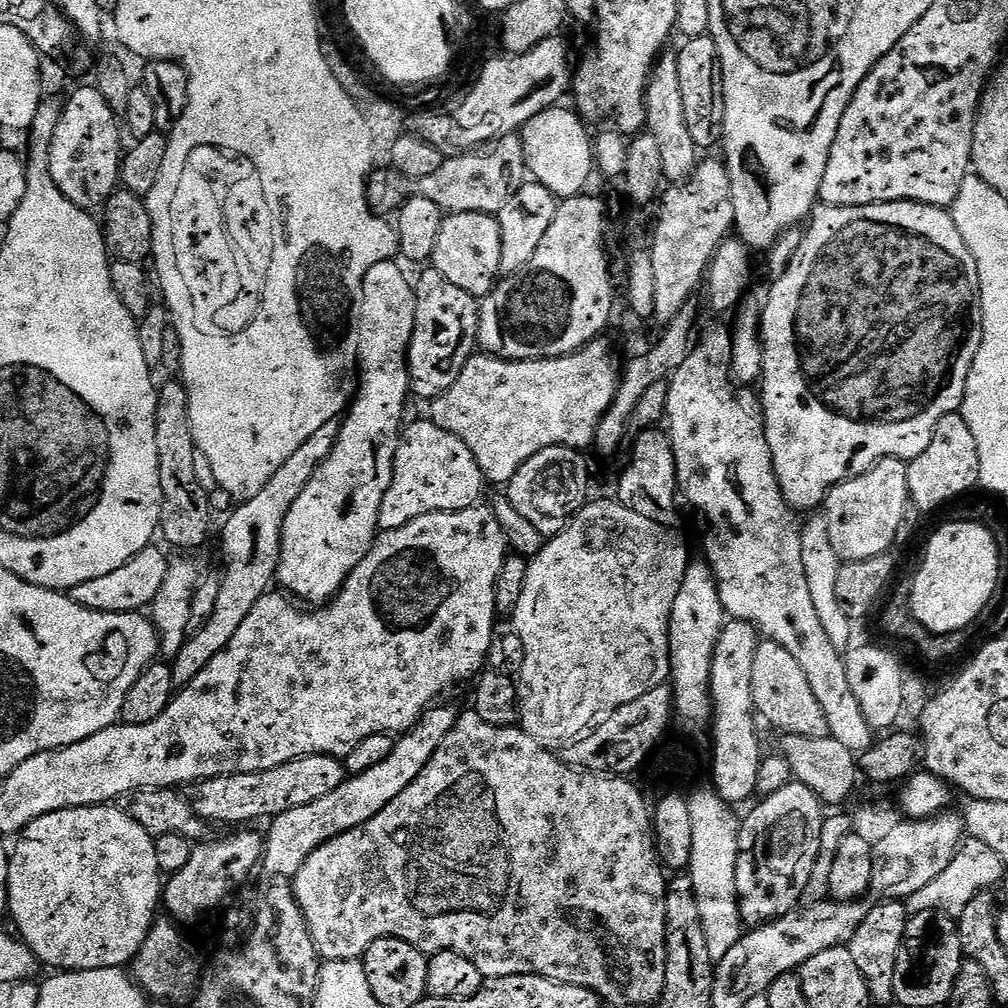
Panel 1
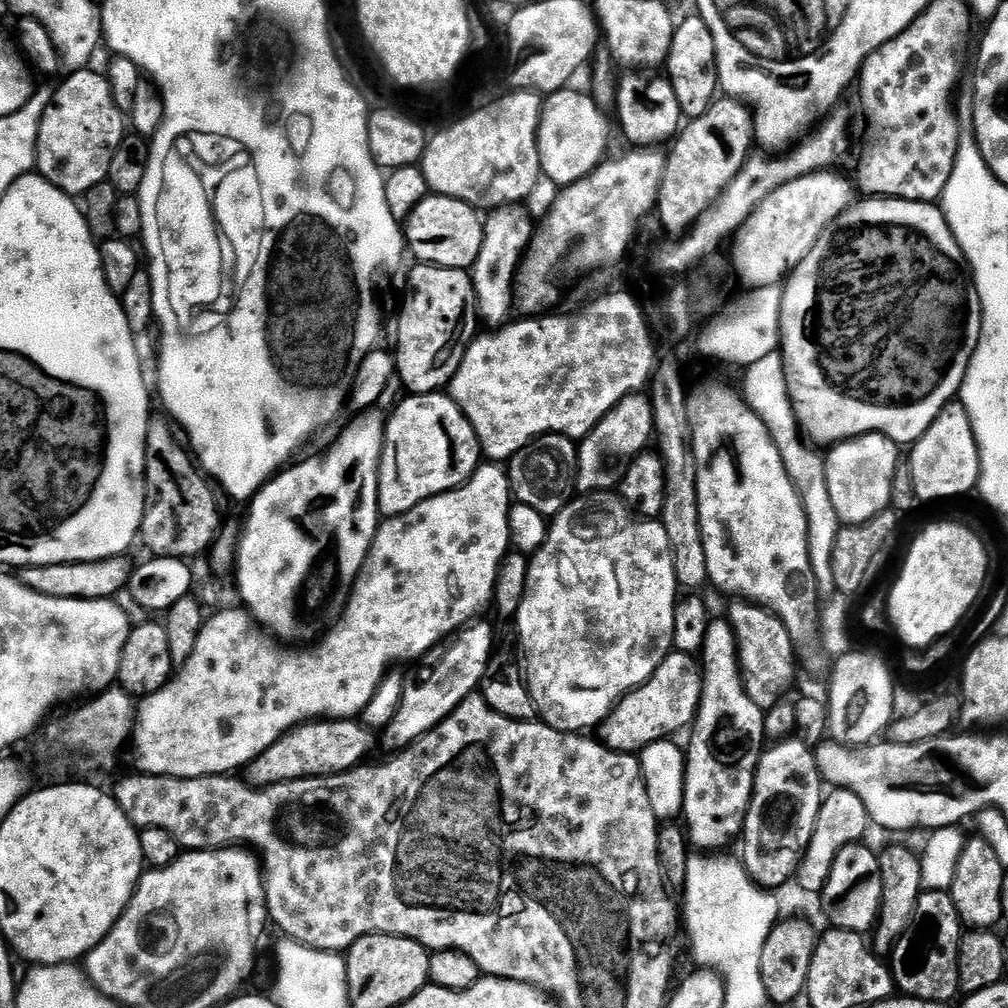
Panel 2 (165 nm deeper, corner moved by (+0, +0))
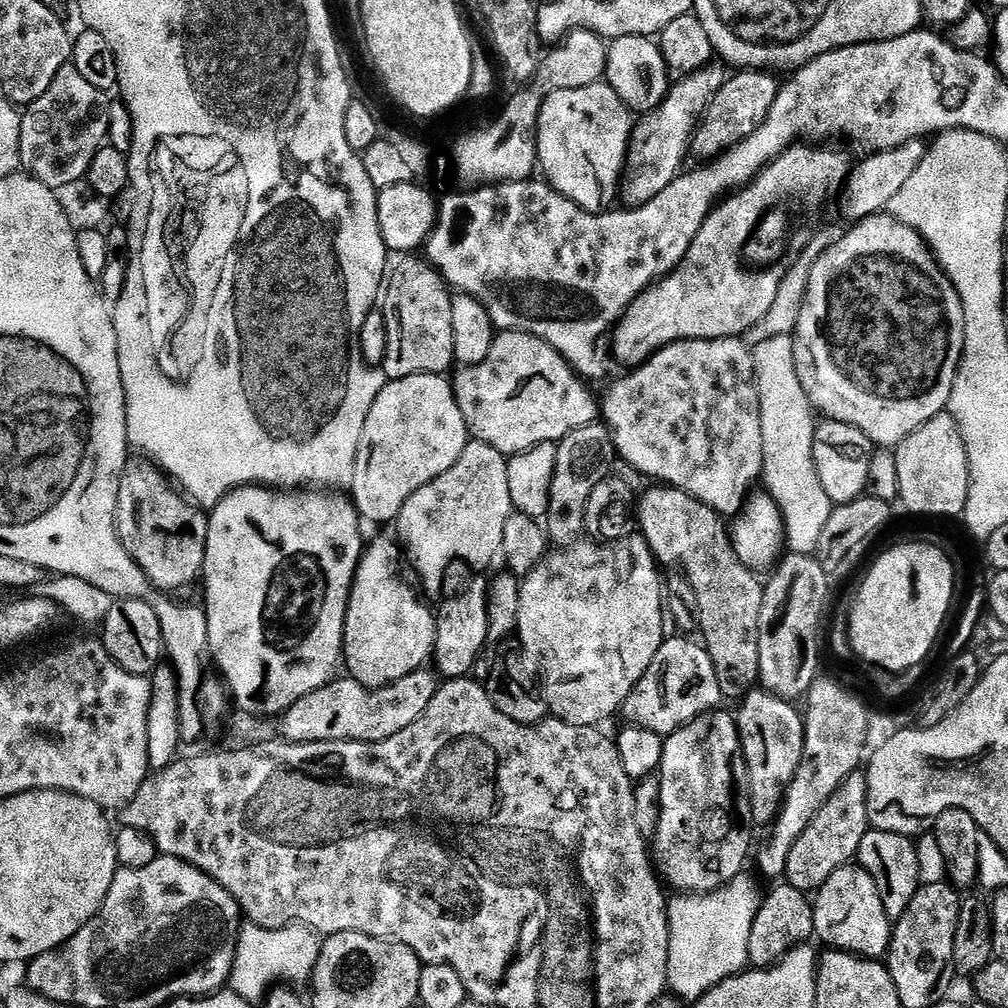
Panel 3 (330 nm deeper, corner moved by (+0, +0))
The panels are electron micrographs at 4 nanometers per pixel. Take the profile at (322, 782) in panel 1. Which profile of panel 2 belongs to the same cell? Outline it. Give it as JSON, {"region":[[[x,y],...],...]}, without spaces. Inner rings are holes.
{"region":[[[321,718],[292,728],[270,750],[253,760],[246,769],[247,783],[253,788],[265,788],[311,776],[336,776],[348,772],[369,759],[373,733],[356,718]]]}

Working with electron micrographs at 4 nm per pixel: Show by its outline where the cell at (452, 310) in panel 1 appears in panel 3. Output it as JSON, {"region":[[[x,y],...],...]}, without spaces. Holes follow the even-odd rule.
{"region":[[[404,258],[400,265],[393,267],[390,272],[390,279],[386,284],[388,297],[383,297],[382,311],[385,316],[386,330],[389,334],[389,348],[385,356],[384,364],[390,368],[391,375],[396,378],[410,378],[412,374],[434,374],[435,376],[447,373],[448,367],[456,360],[456,350],[454,346],[454,310],[452,309],[453,293],[450,285],[444,277],[429,263],[427,259],[412,260],[416,258]],[[414,282],[420,284],[422,301],[419,302],[416,294]]]}

